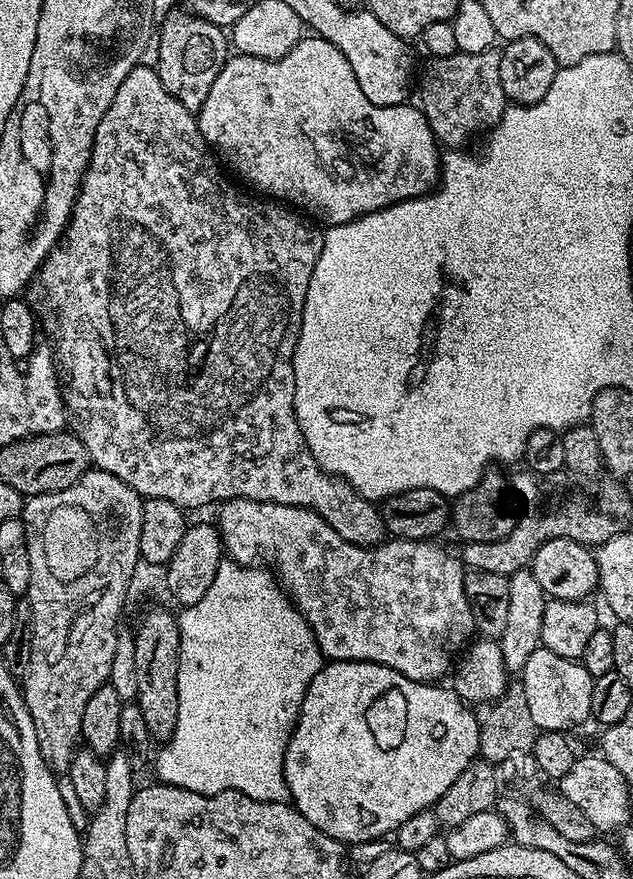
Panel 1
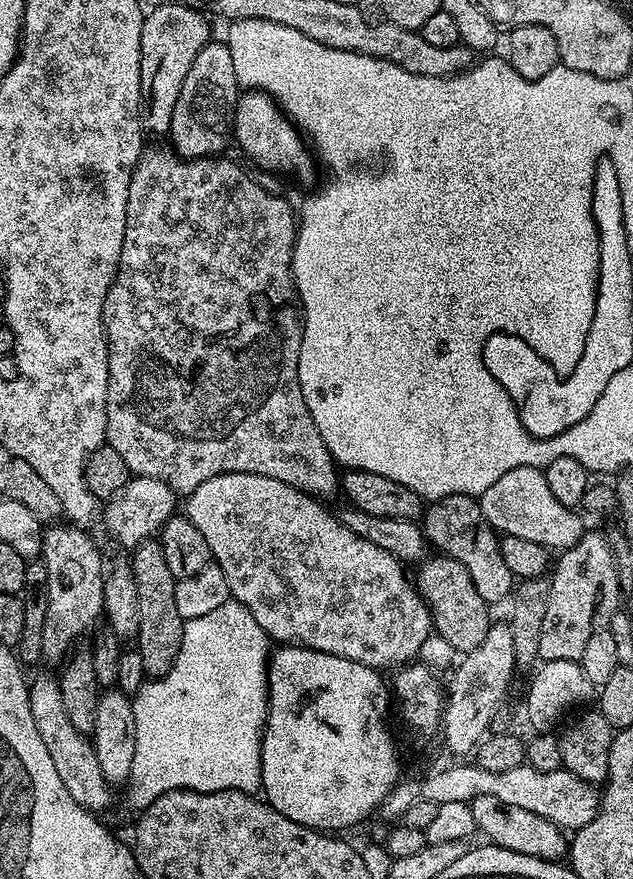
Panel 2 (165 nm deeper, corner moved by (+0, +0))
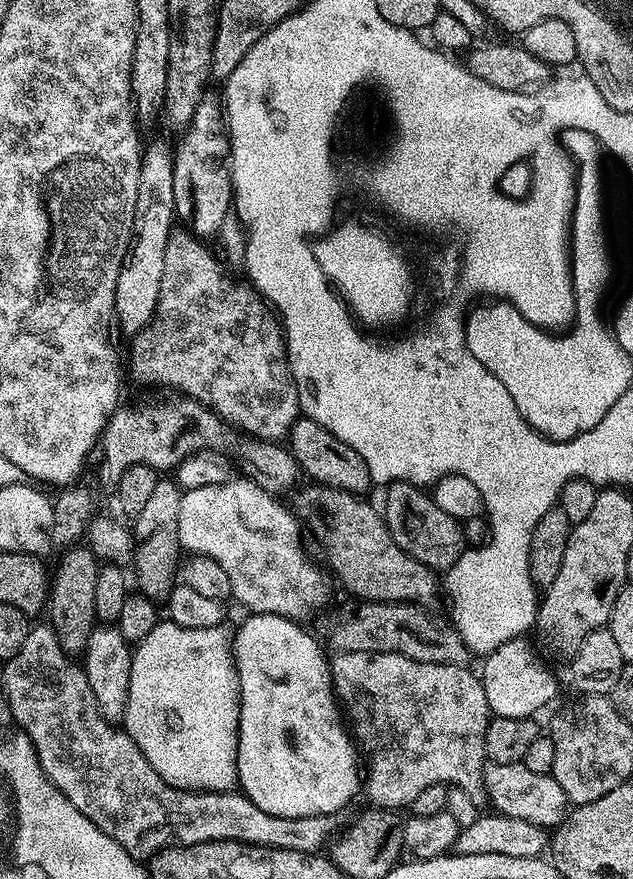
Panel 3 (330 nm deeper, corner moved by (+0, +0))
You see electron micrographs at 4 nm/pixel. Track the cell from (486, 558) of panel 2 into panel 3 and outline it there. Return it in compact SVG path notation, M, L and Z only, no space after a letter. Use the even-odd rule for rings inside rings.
M397 482L387 485L385 492L388 493L384 496L382 515L384 523L387 524L390 534L394 538L394 542L398 542L398 546L402 550L406 550L408 555L413 556L418 562L422 562L427 568L433 570L452 568L454 562L466 551L466 541L461 521L455 520L450 514L446 514L446 510L442 510L442 506L438 506L431 495L427 491L421 490L417 485Z

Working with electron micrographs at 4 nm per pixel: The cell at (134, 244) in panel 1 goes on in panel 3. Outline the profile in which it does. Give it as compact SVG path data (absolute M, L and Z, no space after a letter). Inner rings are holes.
M174 230L166 242L166 260L162 266L162 282L156 310L152 319L148 321L138 332L131 337L132 349L126 352L126 372L133 376L140 384L157 384L160 388L173 388L173 393L189 400L197 400L199 404L204 404L211 412L216 413L220 419L239 430L241 433L255 436L258 440L283 441L288 433L292 431L294 422L301 419L300 399L296 383L292 377L292 371L288 365L288 346L284 339L284 330L277 313L273 311L267 300L260 295L247 279L231 280L224 273L222 265L216 261L216 256L207 248L205 241L191 231Z

